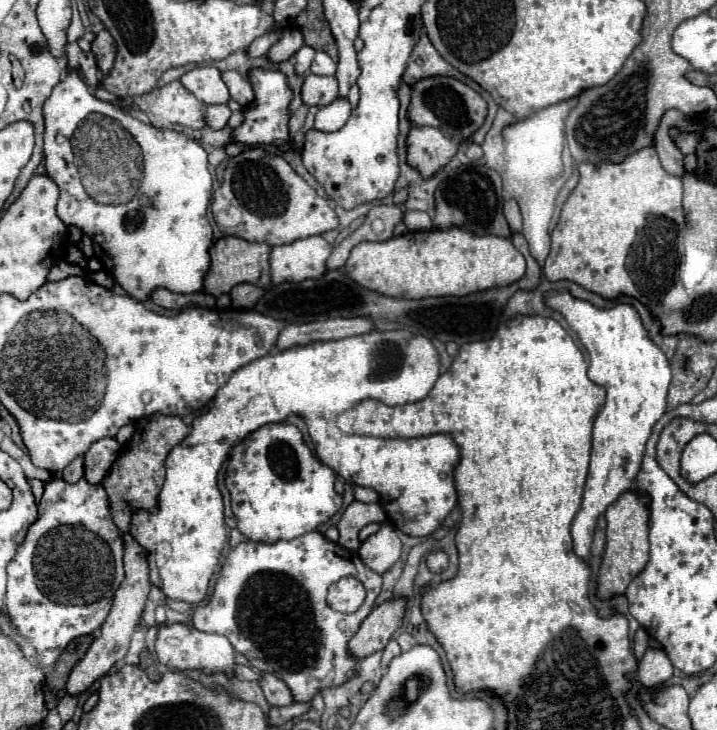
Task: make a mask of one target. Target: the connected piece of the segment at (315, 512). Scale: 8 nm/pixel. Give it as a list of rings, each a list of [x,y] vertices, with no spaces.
[[[266,424],[256,432],[248,434],[242,442],[234,444],[228,456],[226,488],[232,500],[232,512],[238,520],[238,530],[254,542],[276,542],[292,540],[306,532],[316,530],[322,522],[334,516],[334,508],[342,508],[342,496],[334,490],[336,474],[318,462],[310,448],[304,444],[302,434],[296,426],[290,424]]]

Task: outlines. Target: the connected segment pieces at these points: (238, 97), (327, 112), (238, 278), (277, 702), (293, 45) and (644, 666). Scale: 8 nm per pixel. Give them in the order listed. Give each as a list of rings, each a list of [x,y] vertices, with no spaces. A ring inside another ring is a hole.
[[[228,70],[228,72],[222,74],[222,78],[224,78],[226,86],[230,88],[230,98],[234,98],[242,106],[248,106],[252,102],[254,90],[252,90],[252,86],[248,82],[244,82],[244,78],[238,72]]]
[[[336,98],[332,104],[322,106],[318,110],[314,128],[322,130],[322,132],[340,130],[346,124],[346,120],[350,118],[350,112],[352,112],[352,106],[350,106],[348,98]]]
[[[226,236],[226,238],[220,238],[210,248],[210,256],[212,256],[212,266],[204,280],[204,292],[214,298],[228,294],[236,284],[242,284],[242,282],[250,282],[260,288],[266,288],[270,284],[270,268],[268,268],[270,246],[268,244],[246,242],[236,236]]]
[[[264,674],[264,678],[260,680],[260,686],[264,690],[266,700],[272,706],[288,706],[294,702],[290,688],[286,688],[286,684],[280,678],[276,678],[274,674]]]
[[[288,30],[288,32],[282,32],[280,40],[270,46],[266,58],[270,62],[278,64],[278,62],[284,62],[284,60],[292,58],[298,52],[298,48],[302,48],[302,46],[304,46],[302,34],[298,30]]]
[[[648,648],[638,666],[638,682],[644,688],[654,688],[666,682],[668,678],[672,678],[672,674],[674,674],[674,666],[670,664],[666,652]]]

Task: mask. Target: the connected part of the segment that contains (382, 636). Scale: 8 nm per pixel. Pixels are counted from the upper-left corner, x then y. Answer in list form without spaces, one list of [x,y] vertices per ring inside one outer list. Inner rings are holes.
[[[388,600],[380,606],[376,606],[360,624],[360,630],[352,636],[348,650],[356,660],[362,660],[378,650],[384,650],[392,634],[402,622],[406,602],[400,600]]]

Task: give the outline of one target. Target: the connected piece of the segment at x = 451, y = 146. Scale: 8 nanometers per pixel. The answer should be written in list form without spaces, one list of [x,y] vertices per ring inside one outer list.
[[[434,76],[424,78],[412,86],[408,114],[412,122],[408,136],[408,162],[418,168],[424,178],[430,178],[450,162],[460,142],[468,140],[482,126],[486,118],[486,100],[456,78]]]

